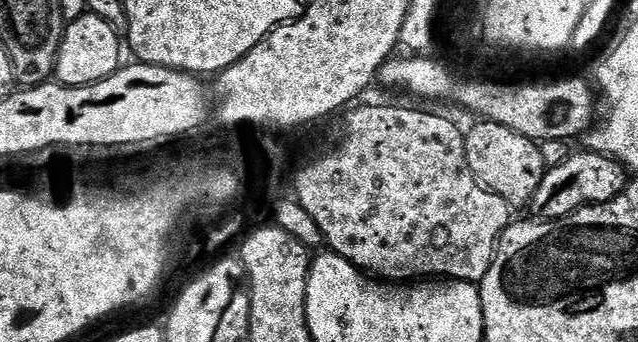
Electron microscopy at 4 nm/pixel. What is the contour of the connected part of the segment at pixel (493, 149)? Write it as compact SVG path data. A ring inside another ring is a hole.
M479 121L476 124L465 135L469 169L473 169L484 187L505 200L510 207L526 208L537 193L537 185L541 185L549 170L545 157L541 157L539 143L529 137L521 137L521 133L513 133L513 129L505 129L500 123Z

